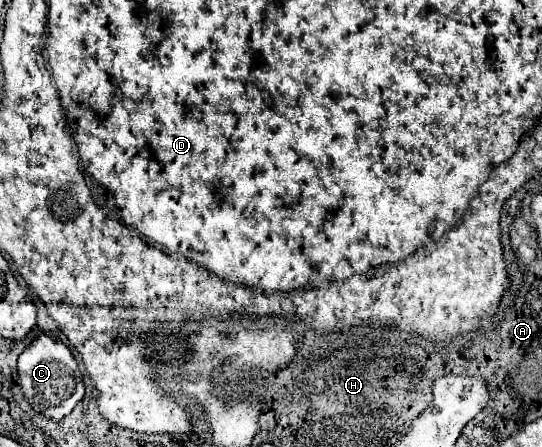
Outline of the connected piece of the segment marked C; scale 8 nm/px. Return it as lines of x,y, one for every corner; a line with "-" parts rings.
40,334
18,358
18,384
22,388
24,398
32,406
34,412
42,412
46,418
60,422
64,416
72,412
72,408
84,396
84,382
80,376
80,368
70,352
70,348
52,336

